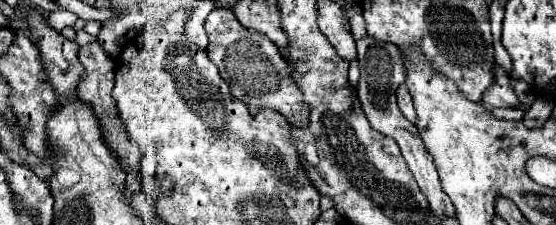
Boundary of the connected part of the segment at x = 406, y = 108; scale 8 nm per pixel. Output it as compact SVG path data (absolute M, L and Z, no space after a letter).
M399 87L399 89L397 89L397 103L399 103L401 113L403 113L411 123L417 123L415 105L413 105L413 99L411 99L411 95L409 95L407 87Z

